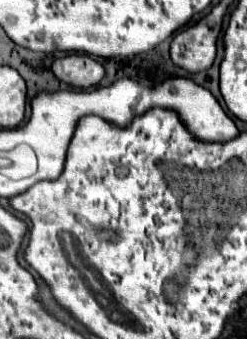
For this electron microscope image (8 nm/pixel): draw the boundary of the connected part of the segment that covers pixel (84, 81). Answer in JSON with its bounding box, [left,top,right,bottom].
[52,55,104,89]

